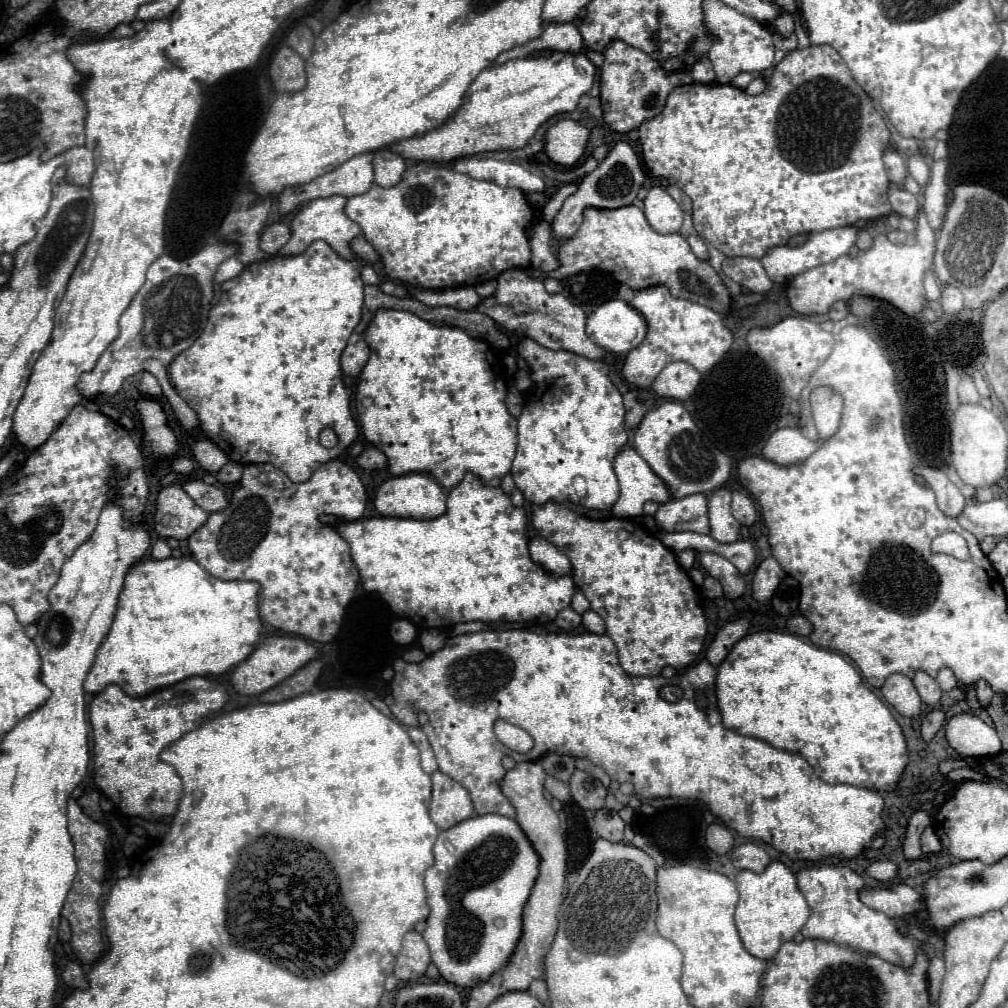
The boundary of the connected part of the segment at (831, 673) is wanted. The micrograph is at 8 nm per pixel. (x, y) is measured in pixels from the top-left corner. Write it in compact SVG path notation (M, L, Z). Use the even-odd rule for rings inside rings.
M754 632L734 644L718 668L716 696L724 728L742 736L766 740L774 748L798 752L828 784L852 784L872 790L892 790L908 762L902 730L880 698L870 692L856 668L840 654L816 648L795 634Z

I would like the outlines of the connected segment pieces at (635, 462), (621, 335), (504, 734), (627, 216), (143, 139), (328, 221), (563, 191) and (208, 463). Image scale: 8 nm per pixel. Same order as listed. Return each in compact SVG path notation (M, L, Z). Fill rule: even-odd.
M622 448L614 460L614 470L620 482L620 498L610 508L612 516L638 518L642 516L644 502L652 500L666 504L672 500L668 486L652 472L652 468L636 454L634 448Z
M608 300L588 316L586 334L604 350L624 356L644 342L648 334L648 322L644 314L640 314L628 302Z
M498 720L494 724L494 732L496 732L498 740L508 748L516 748L516 730L520 730L520 728L516 728L514 724L508 724L504 720Z
M624 206L618 210L588 208L584 212L584 222L578 232L558 246L558 262L560 268L552 272L532 270L532 276L538 280L544 280L546 276L562 280L570 274L602 268L612 272L616 280L628 284L632 290L666 286L672 296L688 298L692 302L708 306L720 316L728 316L732 308L732 296L728 292L728 286L722 282L716 270L708 262L698 260L692 254L686 238L680 238L680 234L654 232L638 206Z
M150 20L146 22L144 30L140 30L132 38L106 38L84 46L78 44L68 50L68 60L76 66L76 70L88 76L82 96L88 108L86 140L96 140L96 172L90 182L94 200L94 224L86 244L88 248L84 250L84 256L80 258L68 282L68 290L56 310L58 314L52 342L34 364L26 392L14 412L14 440L16 446L24 446L26 456L30 456L50 438L50 434L62 424L62 420L74 406L83 405L89 410L100 410L94 401L84 398L76 390L76 384L84 372L96 366L100 354L104 354L104 350L118 338L118 320L122 312L128 308L140 286L146 282L148 266L164 254L164 218L170 194L176 182L176 174L186 158L194 120L198 118L204 100L204 84L190 78L184 68L178 68L162 48L162 42L170 34L170 30L172 20ZM82 264L88 264L88 268L84 270Z
M344 196L316 198L316 200L306 202L306 204L294 214L294 218L292 218L292 222L290 222L292 238L290 238L288 244L280 250L280 254L286 254L286 256L300 254L300 252L304 252L314 240L324 240L324 242L328 242L342 258L354 258L354 254L352 254L352 250L350 250L350 240L360 234L360 226L346 216L346 212L344 212L346 202L348 202L348 198L344 198Z
M566 184L566 186L562 186L548 202L546 202L546 206L544 206L544 220L546 222L552 222L552 218L558 214L558 210L560 210L560 206L562 206L562 202L570 196L570 194L574 194L574 190L576 190L576 184Z
M202 439L195 443L193 458L209 473L216 473L228 462L226 454L208 439Z

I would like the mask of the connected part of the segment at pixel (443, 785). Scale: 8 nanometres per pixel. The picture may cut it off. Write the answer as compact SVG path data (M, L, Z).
M434 772L432 774L432 820L440 830L448 830L452 826L456 826L456 822L462 822L464 818L472 818L474 816L474 808L470 802L468 792L452 778L448 778L442 772Z

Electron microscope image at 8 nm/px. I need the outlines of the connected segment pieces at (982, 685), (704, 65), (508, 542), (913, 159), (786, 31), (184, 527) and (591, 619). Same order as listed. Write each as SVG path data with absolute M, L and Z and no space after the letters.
M978 680L976 682L976 694L978 694L978 700L980 700L980 704L982 706L986 706L988 702L990 702L990 698L992 698L992 688L990 688L990 684L986 682L986 680Z
M702 58L698 64L694 66L688 66L690 72L692 72L692 78L696 82L702 82L702 84L708 84L714 80L714 70L712 70L712 64L708 58Z
M468 472L464 476L464 480L450 490L448 500L446 500L446 514L434 518L434 520L414 520L414 518L364 518L364 520L356 520L356 522L346 522L338 526L338 532L350 542L350 552L352 552L352 560L360 572L362 578L362 586L368 592L378 592L382 596L382 600L392 608L394 614L410 618L410 620L418 620L422 618L422 622L426 626L432 628L446 628L458 622L472 622L472 620L480 620L486 624L524 624L524 622L536 622L536 624L550 624L554 622L556 614L564 608L570 606L572 596L576 592L576 586L572 582L570 576L554 576L552 572L544 570L540 564L532 562L532 556L528 554L528 534L526 534L526 512L524 508L518 508L510 502L510 496L502 490L502 488L494 488L494 486L486 486L484 482L480 482L480 478L476 478L476 474Z
M916 152L912 156L908 156L908 172L912 178L916 178L916 182L920 186L924 186L930 178L930 164L926 162L926 158L922 156L922 152Z
M780 14L780 18L776 18L776 22L768 22L766 28L770 32L780 34L782 38L788 38L790 34L794 34L794 16L792 14Z
M178 484L166 486L158 494L154 530L160 538L186 540L208 520L204 512Z
M586 612L586 614L582 616L582 624L584 624L586 630L592 632L592 634L604 634L604 632L606 632L604 620L602 620L596 612Z

